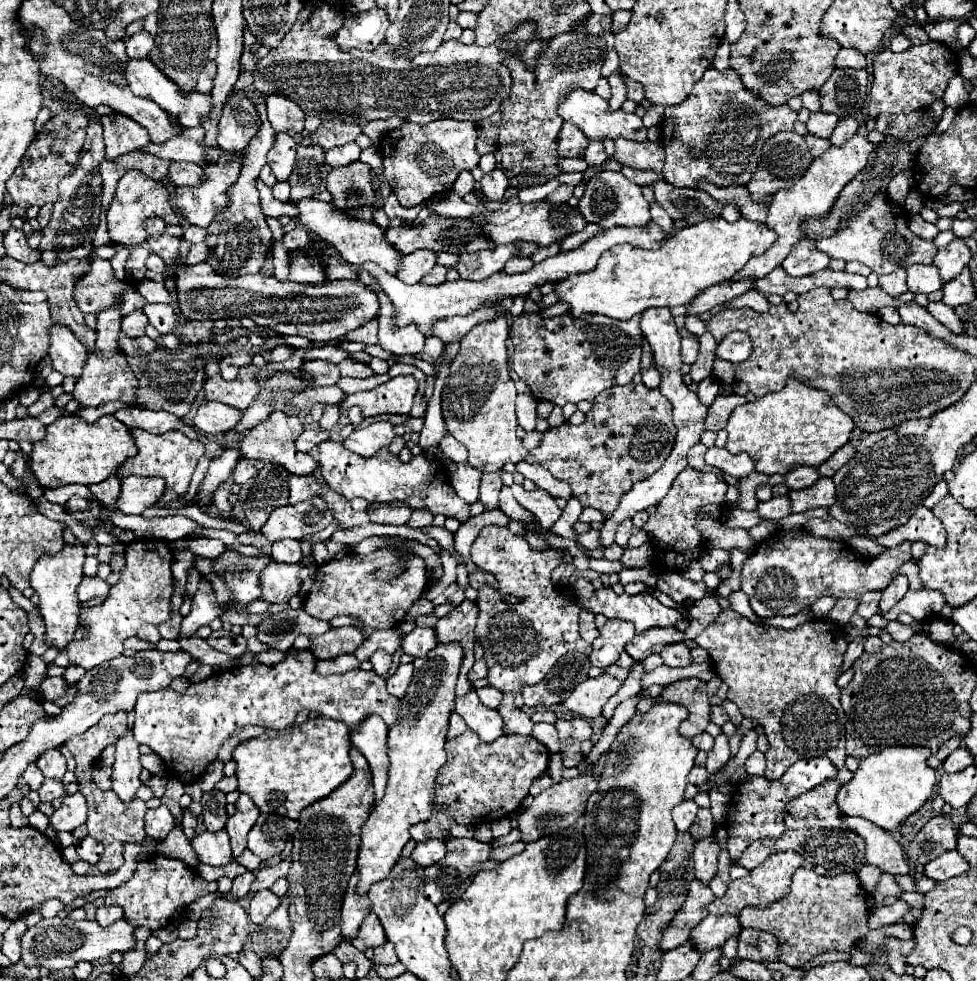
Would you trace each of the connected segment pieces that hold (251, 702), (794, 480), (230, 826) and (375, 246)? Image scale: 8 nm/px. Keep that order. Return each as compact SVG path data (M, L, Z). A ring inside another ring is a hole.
M297 651L295 655L287 655L279 665L217 671L217 675L205 681L191 683L183 695L170 687L145 691L135 703L135 741L151 747L163 759L167 775L185 785L197 779L217 759L223 741L237 727L261 725L285 729L293 725L295 715L303 709L343 721L349 729L357 729L369 715L379 715L387 727L399 723L401 703L387 693L385 679L375 671L353 669L345 675L321 677L313 667L315 655L311 651Z
M799 467L785 475L785 485L789 489L805 489L805 487L815 485L817 479L819 479L817 467Z
M239 795L237 803L235 803L235 815L227 819L227 833L231 837L231 849L233 849L233 857L239 857L239 853L245 851L245 843L247 843L247 833L249 829L255 825L257 817L259 817L259 809L253 805L253 801L247 795Z
M301 199L295 203L299 209L299 221L303 223L303 227L307 231L317 233L321 239L325 239L327 243L331 243L335 249L339 249L341 257L355 265L355 267L363 267L365 261L375 261L377 265L381 265L387 273L397 275L399 265L403 255L385 239L385 231L375 223L375 221L363 221L363 219L353 219L349 217L345 211L335 209L331 203L323 203L317 199Z

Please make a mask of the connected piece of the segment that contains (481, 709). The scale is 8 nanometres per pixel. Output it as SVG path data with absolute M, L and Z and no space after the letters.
M471 689L471 693L465 693L463 697L457 697L455 701L455 711L465 719L467 727L471 731L477 733L479 741L483 743L491 743L495 741L497 737L501 737L501 717L497 711L493 709L487 709L477 693Z

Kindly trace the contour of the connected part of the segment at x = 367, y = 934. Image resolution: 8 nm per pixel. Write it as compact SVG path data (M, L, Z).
M373 911L363 919L357 937L349 939L349 943L353 947L357 947L359 951L365 951L367 947L379 947L379 945L385 943L385 933L383 933L381 921Z

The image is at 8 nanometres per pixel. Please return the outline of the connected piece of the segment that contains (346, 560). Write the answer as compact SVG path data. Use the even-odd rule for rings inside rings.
M381 547L369 555L345 555L343 559L333 559L317 567L315 585L311 593L305 597L303 609L311 617L325 619L325 621L331 621L337 615L355 615L363 621L365 625L363 633L367 637L373 629L397 627L405 619L407 609L425 593L427 585L429 585L429 573L427 573L425 561L419 555L409 555L407 559L395 547ZM391 563L407 563L407 567L393 581L377 583L371 577L371 573Z

